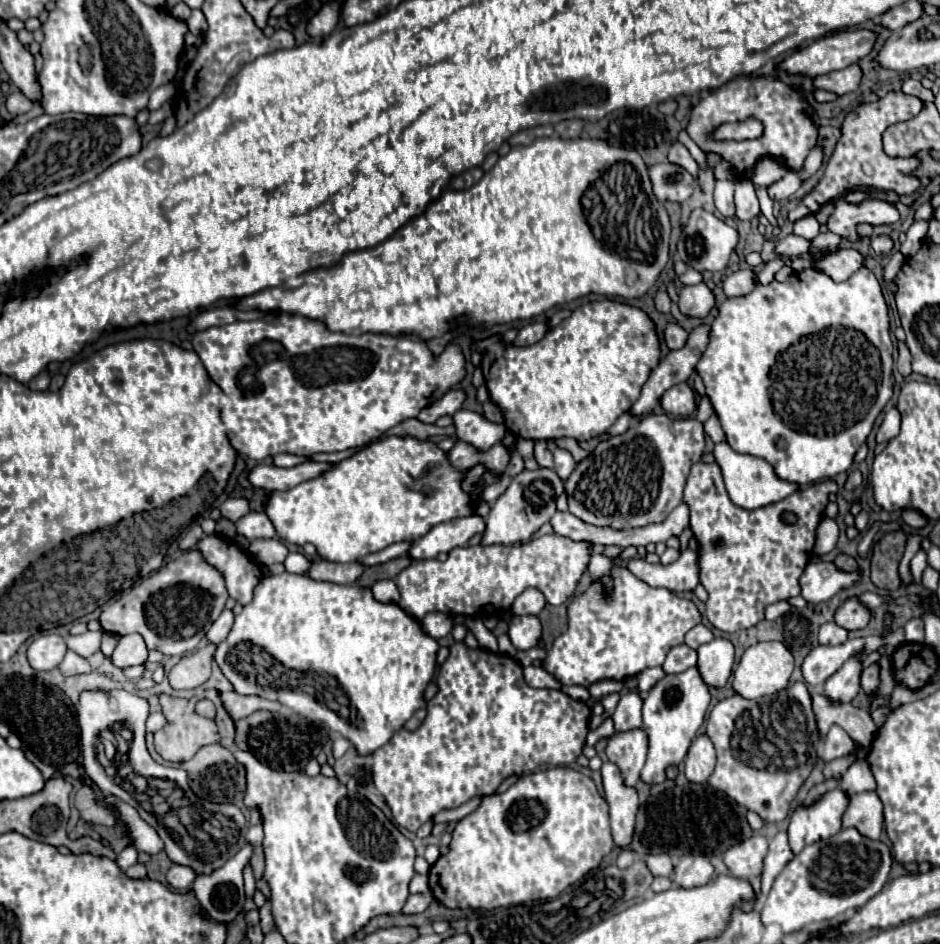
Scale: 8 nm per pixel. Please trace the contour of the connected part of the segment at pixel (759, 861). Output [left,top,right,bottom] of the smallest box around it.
[723,833,769,879]

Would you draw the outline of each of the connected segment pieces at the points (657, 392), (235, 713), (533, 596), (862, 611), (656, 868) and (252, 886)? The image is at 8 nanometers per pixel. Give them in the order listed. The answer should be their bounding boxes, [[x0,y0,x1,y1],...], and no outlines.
[[629,325,709,417],[221,691,281,721],[511,587,545,615],[833,597,871,631],[645,855,673,877],[243,863,256,898]]

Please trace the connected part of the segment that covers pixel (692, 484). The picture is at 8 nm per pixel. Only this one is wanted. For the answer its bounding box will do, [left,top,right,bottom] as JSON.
[685,463,837,633]

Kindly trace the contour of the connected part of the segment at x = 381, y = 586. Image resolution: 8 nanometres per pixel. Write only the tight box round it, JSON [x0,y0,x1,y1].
[371,581,399,603]

